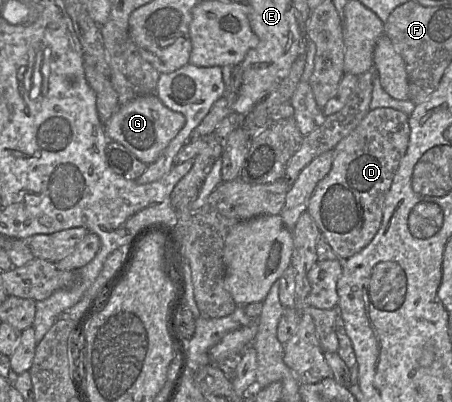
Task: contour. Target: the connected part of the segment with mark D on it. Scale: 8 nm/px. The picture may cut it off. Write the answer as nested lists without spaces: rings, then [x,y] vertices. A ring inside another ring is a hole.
[[[380,107],[370,110],[359,125],[333,149],[332,167],[317,184],[306,212],[314,219],[338,259],[346,260],[360,252],[378,232],[383,218],[384,201],[400,161],[406,153],[409,137],[408,115],[393,108]]]

